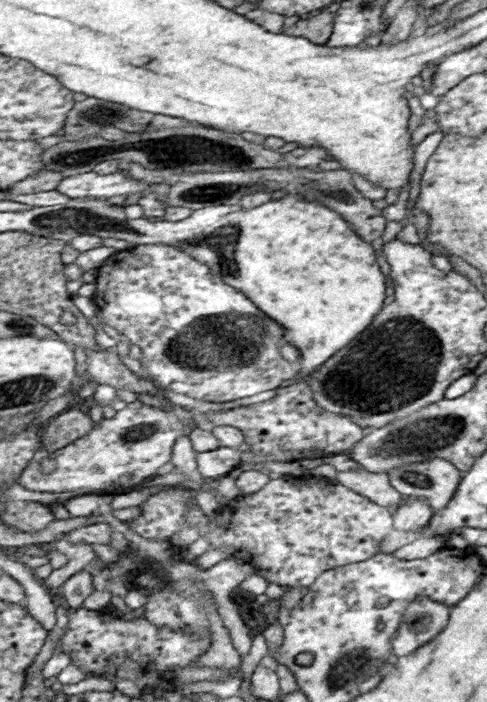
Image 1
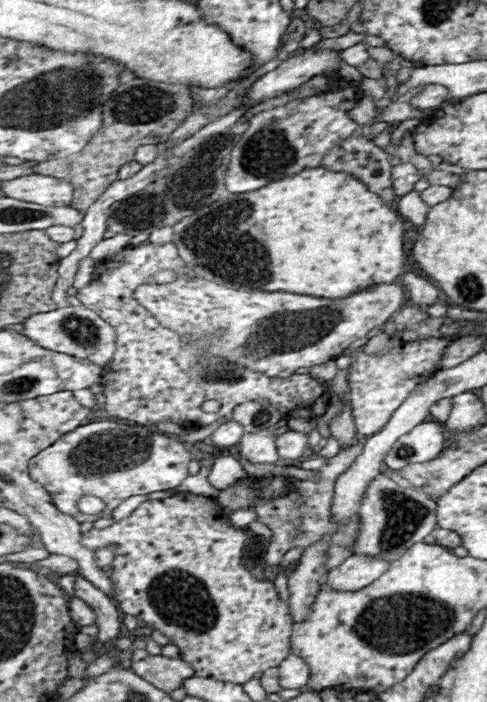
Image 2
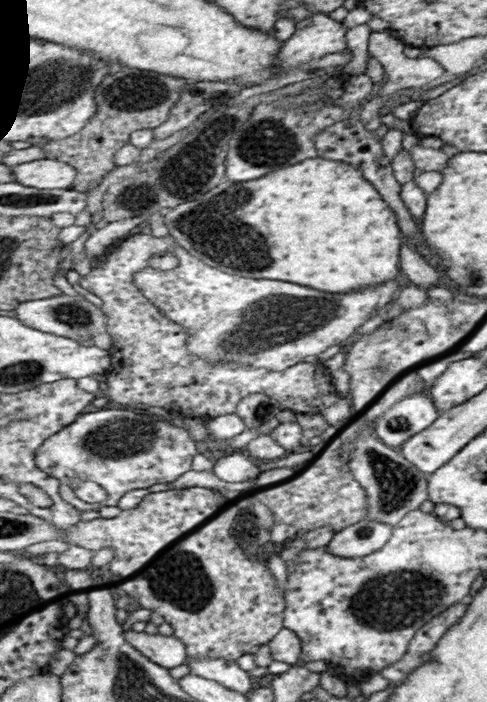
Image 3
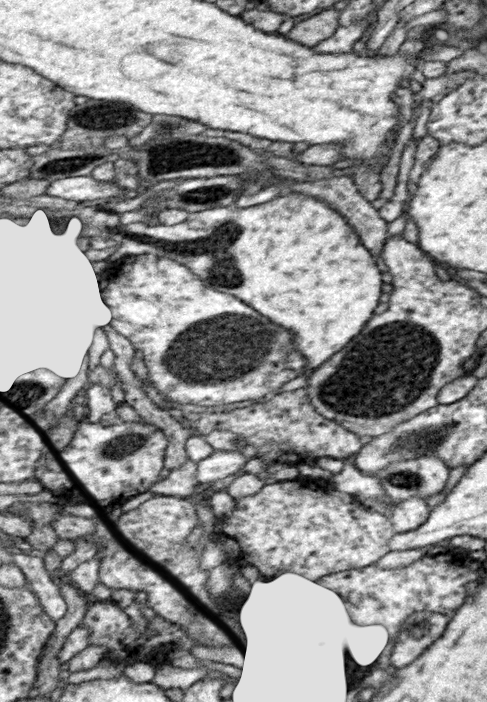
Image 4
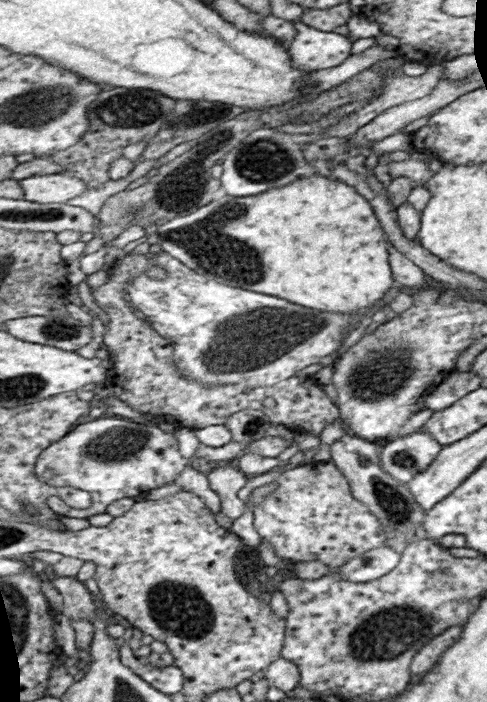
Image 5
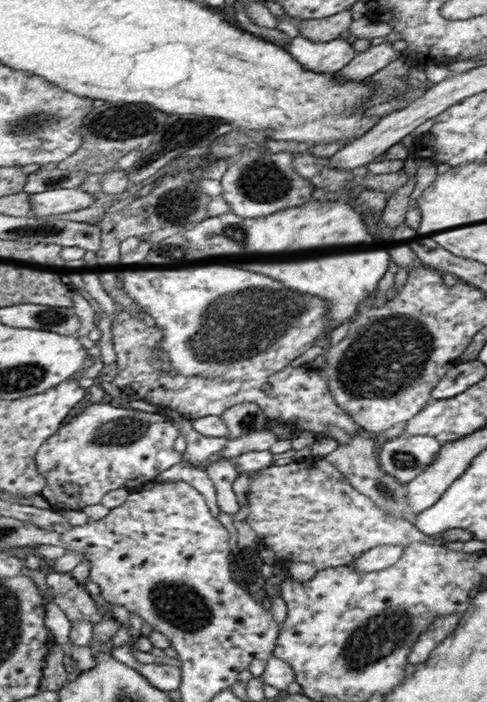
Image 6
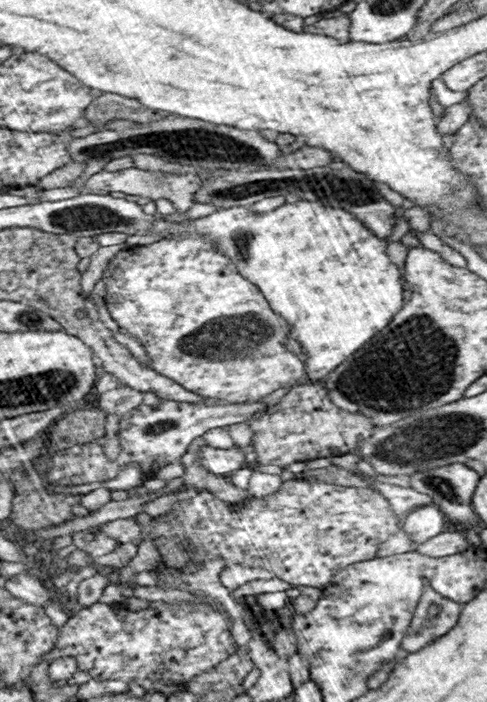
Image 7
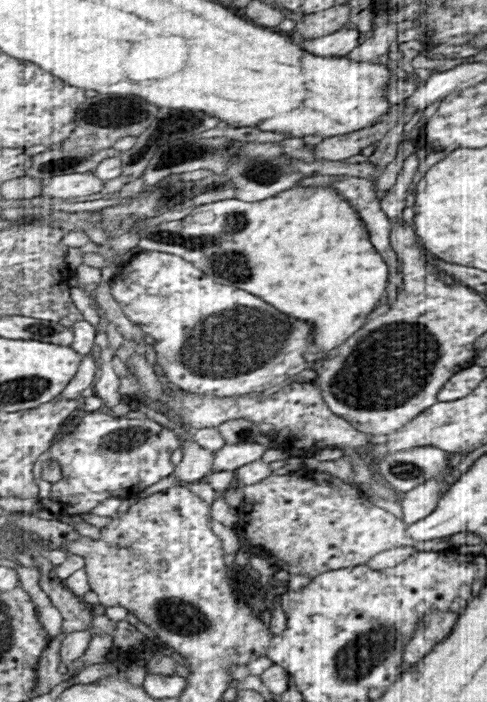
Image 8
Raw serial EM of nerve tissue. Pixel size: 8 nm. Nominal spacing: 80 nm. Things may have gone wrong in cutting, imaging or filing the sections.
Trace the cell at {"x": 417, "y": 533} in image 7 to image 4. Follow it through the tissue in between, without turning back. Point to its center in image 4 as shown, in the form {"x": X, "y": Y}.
{"x": 408, "y": 515}

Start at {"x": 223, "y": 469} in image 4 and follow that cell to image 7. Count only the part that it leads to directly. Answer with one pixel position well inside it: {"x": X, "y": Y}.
{"x": 219, "y": 461}

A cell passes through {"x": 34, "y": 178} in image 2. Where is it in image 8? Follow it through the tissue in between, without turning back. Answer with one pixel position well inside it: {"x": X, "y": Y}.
{"x": 56, "y": 186}

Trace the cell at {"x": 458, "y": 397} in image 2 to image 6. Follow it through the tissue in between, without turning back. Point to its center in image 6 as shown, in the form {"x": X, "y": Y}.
{"x": 451, "y": 420}

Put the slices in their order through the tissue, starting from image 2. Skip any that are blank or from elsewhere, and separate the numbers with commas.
2, 3, 5, 6, 8, 4, 1, 7

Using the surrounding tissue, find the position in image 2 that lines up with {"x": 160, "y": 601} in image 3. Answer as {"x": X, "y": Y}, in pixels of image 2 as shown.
{"x": 163, "y": 627}

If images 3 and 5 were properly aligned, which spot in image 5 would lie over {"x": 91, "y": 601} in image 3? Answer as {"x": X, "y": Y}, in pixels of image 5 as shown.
{"x": 95, "y": 628}

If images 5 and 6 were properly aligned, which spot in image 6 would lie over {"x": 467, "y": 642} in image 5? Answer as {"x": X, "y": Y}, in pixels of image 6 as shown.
{"x": 467, "y": 638}

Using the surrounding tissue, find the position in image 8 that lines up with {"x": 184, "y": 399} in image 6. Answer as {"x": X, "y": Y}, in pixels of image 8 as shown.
{"x": 185, "y": 410}

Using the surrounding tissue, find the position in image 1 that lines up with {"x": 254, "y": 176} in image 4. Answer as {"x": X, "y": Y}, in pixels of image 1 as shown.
{"x": 258, "y": 172}

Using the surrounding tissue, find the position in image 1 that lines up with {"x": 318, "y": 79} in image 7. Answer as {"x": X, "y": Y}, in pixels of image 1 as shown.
{"x": 298, "y": 80}

